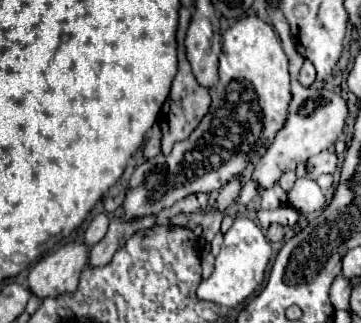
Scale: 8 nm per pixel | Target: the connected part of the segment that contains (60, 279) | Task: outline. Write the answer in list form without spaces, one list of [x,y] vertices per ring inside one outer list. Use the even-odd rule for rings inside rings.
[[[67,242],[53,254],[43,256],[29,272],[27,286],[41,300],[75,292],[79,276],[89,262],[89,248],[83,242]]]

